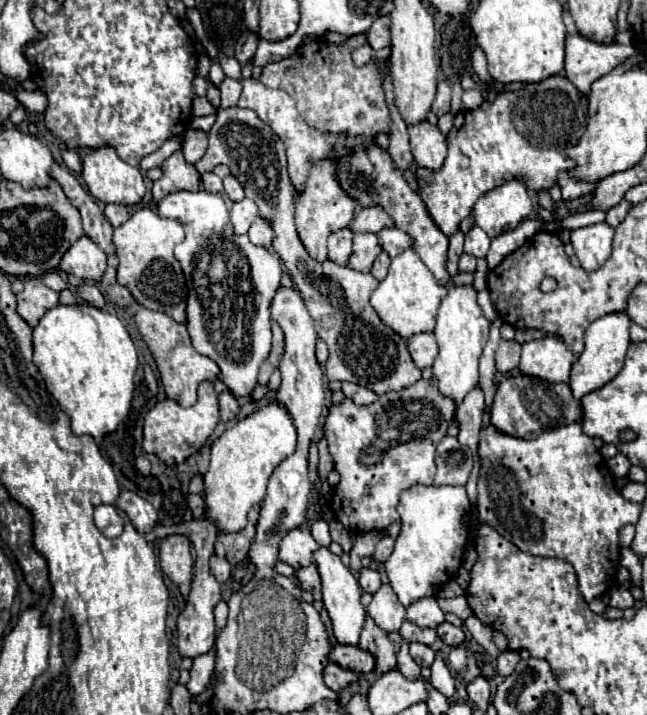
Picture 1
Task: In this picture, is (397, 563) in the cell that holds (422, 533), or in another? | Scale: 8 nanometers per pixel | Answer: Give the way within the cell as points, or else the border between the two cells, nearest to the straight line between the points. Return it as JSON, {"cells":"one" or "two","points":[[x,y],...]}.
{"cells":"one","points":[[413,535]]}

